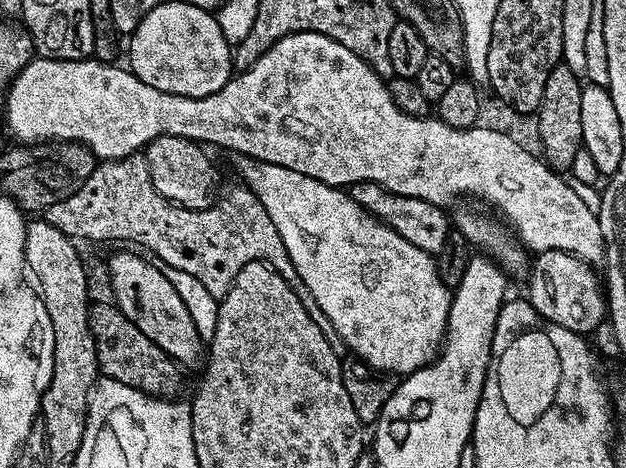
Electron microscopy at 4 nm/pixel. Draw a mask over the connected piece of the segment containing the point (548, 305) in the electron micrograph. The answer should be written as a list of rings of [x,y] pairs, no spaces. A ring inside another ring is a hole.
[[[557,250],[536,254],[526,274],[526,301],[546,320],[562,328],[570,328],[570,332],[575,334],[591,335],[591,330],[598,329],[606,322],[606,290],[592,270],[595,269],[589,263],[573,254]]]

